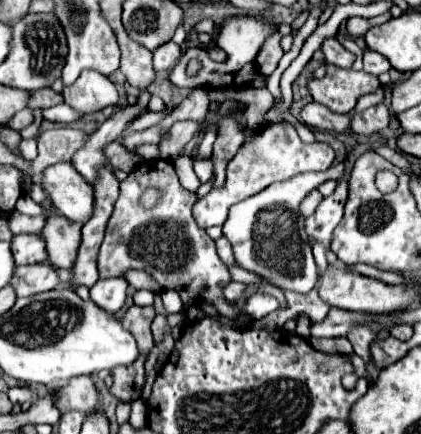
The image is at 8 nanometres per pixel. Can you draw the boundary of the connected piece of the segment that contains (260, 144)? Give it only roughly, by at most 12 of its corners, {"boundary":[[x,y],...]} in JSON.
{"boundary":[[267,126],[229,162],[225,186],[193,206],[201,228],[273,182],[325,172],[335,152]]}

